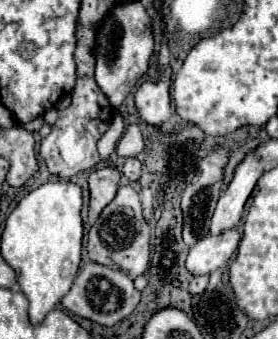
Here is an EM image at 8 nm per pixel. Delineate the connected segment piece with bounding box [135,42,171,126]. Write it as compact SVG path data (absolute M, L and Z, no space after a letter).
M163 42L159 56L157 56L157 64L161 70L159 82L143 82L135 92L135 106L139 110L139 116L151 126L161 126L171 116L171 98L169 98L171 66L169 66L169 60L171 60L169 48L167 48L167 42Z

